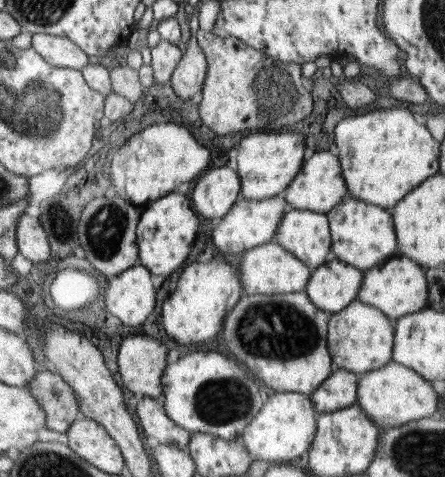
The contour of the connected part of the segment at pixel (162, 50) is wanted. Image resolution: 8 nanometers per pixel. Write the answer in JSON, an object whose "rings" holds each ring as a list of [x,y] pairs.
{"rings":[[[161,40],[157,47],[151,48],[154,71],[154,81],[157,86],[169,81],[171,74],[175,71],[177,64],[183,57],[183,46],[179,43],[171,43]]]}

